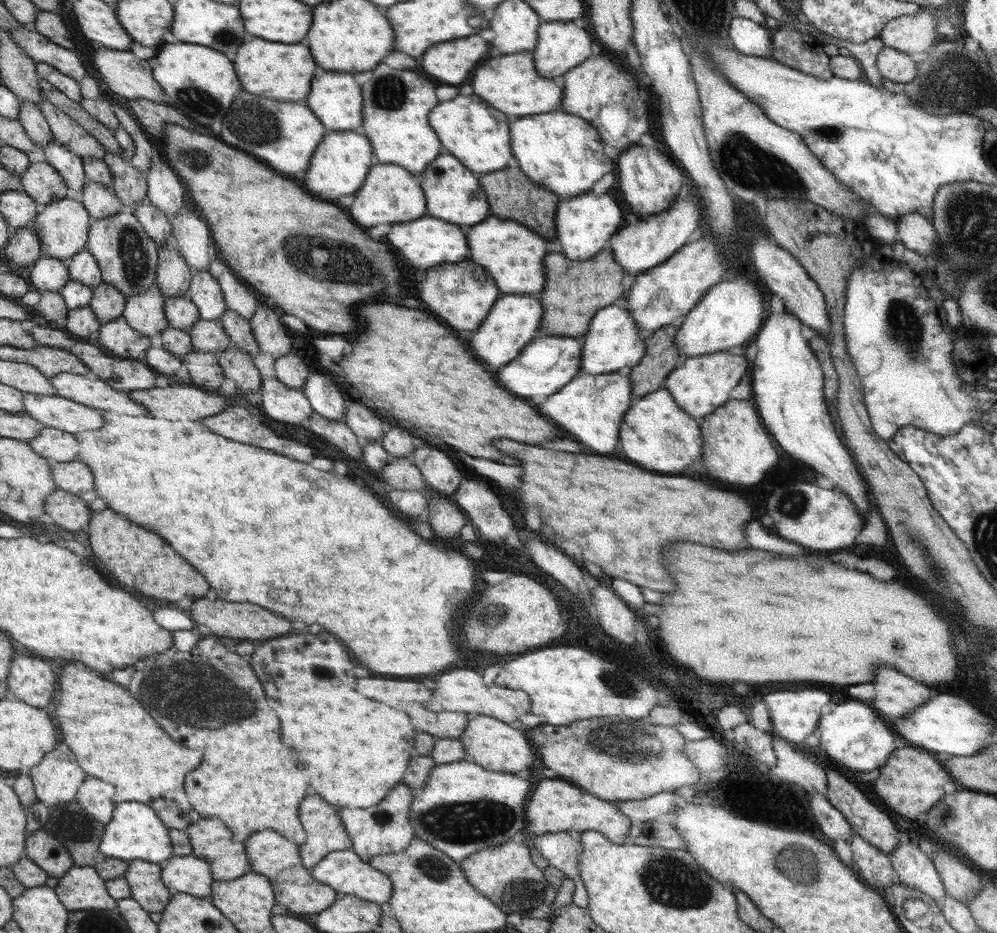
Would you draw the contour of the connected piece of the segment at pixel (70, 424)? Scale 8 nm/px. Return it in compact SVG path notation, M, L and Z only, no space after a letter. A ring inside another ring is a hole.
M25 393L24 401L24 412L38 419L44 427L57 428L62 432L76 435L98 430L104 422L103 410L58 395Z

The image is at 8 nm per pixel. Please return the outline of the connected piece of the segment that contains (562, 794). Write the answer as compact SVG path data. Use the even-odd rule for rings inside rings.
M558 778L540 779L534 792L530 794L529 801L525 802L525 812L529 836L566 831L582 833L594 830L604 835L610 842L623 845L628 842L633 824L625 814L621 813L614 801L596 798L575 783Z

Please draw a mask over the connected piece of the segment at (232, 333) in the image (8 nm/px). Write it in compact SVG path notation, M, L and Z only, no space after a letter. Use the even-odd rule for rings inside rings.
M227 308L219 318L225 333L230 336L234 346L247 352L252 358L260 354L260 347L256 343L255 336L251 331L251 324L242 318L235 310Z

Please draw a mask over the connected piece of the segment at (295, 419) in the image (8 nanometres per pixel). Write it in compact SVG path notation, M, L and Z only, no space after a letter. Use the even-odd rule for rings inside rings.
M277 378L262 380L260 410L268 418L286 424L300 424L313 413L310 401L300 388L288 388Z

